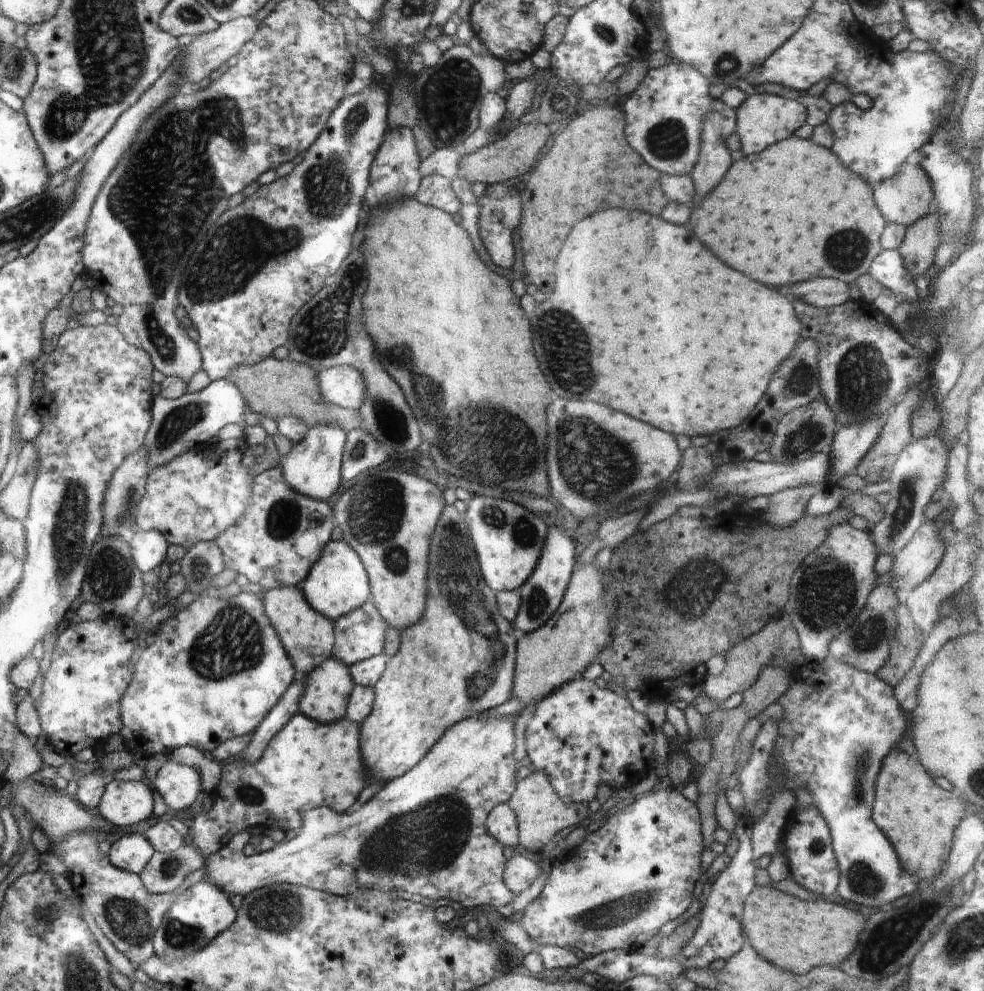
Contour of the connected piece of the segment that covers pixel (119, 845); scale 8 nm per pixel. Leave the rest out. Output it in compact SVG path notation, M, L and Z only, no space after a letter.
M130 833L111 844L109 861L116 867L139 876L155 854L148 839L139 833Z

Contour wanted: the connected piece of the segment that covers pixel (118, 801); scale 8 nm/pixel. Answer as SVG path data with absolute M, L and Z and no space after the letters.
M108 779L98 812L110 825L138 824L152 814L154 795L142 781Z

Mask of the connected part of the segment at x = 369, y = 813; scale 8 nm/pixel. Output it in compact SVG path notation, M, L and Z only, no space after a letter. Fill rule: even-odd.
M484 712L480 718L468 718L454 724L414 768L380 788L372 802L360 806L358 812L336 814L330 808L310 810L304 814L302 834L275 844L271 851L251 856L242 854L237 841L248 842L251 834L248 829L238 831L226 846L205 857L206 882L221 888L229 897L234 894L245 897L253 890L276 883L302 885L340 896L352 894L358 888L380 890L382 886L386 889L390 886L390 889L404 890L408 894L449 898L460 913L484 904L497 910L512 902L514 895L503 877L508 853L488 834L486 821L495 806L507 804L517 785L516 772L520 764L512 756L515 719L513 716L490 718L488 712Z

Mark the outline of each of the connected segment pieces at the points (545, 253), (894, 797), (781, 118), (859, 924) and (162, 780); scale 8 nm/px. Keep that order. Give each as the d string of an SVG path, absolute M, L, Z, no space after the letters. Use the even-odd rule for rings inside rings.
M595 102L594 108L586 110L582 116L576 116L566 130L562 130L554 142L552 148L544 154L544 158L538 162L538 168L530 174L526 180L522 200L522 222L520 222L520 252L522 252L522 262L526 266L526 274L534 282L536 288L554 288L554 262L558 256L558 250L564 244L566 234L572 230L572 226L598 212L604 208L614 208L614 206L624 206L628 210L642 210L650 214L660 214L669 199L663 193L660 182L661 172L652 170L640 154L636 154L628 142L624 140L624 114L612 106L598 106ZM618 182L618 188L622 188L622 194L614 194L614 184Z
M899 748L892 749L883 758L877 776L872 820L896 848L907 873L920 876L919 880L935 879L948 858L952 832L967 815L962 800L952 792L938 788L914 754L904 754Z
M768 93L750 95L736 111L736 133L740 136L744 154L758 154L770 144L792 136L800 126L807 122L806 107L794 99L779 97Z
M771 884L765 887L756 885L755 889L748 895L743 903L743 915L741 916L741 928L748 938L749 945L754 952L764 960L771 962L776 968L783 971L790 971L797 975L803 975L816 968L816 966L838 966L856 944L856 938L860 930L864 928L866 918L854 910L848 910L840 904L830 902L802 902L794 896L788 896L780 890L776 890Z
M170 759L160 768L155 785L173 812L190 808L200 791L207 787L196 769Z

